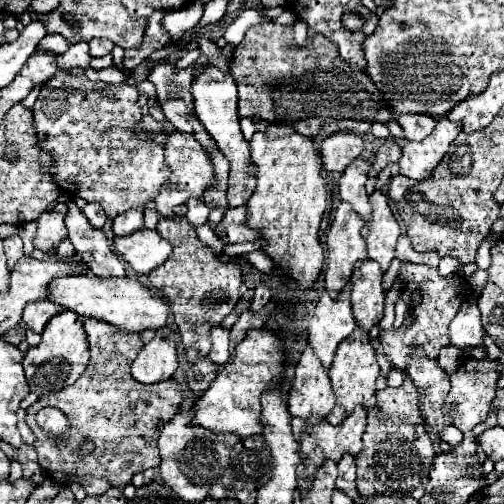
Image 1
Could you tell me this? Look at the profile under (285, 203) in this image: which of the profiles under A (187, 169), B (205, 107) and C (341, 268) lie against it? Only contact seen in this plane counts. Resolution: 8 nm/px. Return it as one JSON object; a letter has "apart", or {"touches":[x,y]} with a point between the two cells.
{"A":"apart","B":{"touches":[255,173]},"C":{"touches":[324,258]}}

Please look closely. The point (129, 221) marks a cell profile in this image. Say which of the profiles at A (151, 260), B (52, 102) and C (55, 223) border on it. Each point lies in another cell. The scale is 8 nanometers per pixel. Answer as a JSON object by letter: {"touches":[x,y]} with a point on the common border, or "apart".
{"A":{"touches":[130,234]},"B":{"touches":[128,209]},"C":"apart"}

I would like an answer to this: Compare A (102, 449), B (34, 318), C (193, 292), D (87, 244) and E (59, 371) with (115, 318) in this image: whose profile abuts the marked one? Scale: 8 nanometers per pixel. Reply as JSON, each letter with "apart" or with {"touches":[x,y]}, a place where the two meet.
{"A":{"touches":[111,323]},"B":{"touches":[56,303]},"C":{"touches":[168,301]},"D":{"touches":[108,276]},"E":{"touches":[73,311]}}

